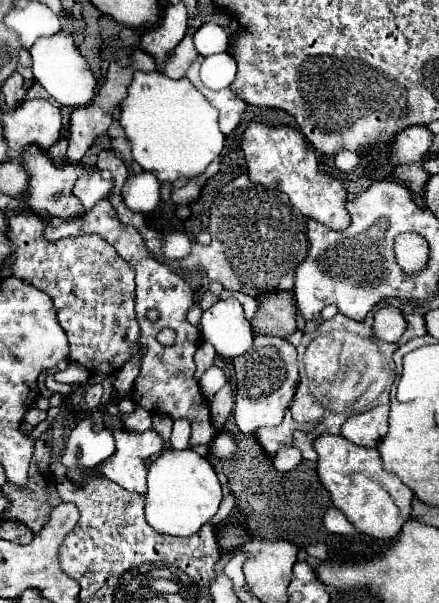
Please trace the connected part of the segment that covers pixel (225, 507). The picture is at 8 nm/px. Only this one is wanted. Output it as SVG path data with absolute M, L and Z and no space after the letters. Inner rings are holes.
M228 495L226 499L222 499L222 503L220 503L220 507L218 507L218 513L210 519L210 523L212 523L214 527L216 527L216 525L220 525L220 523L230 515L232 507L234 507L234 497L232 497L232 495Z

